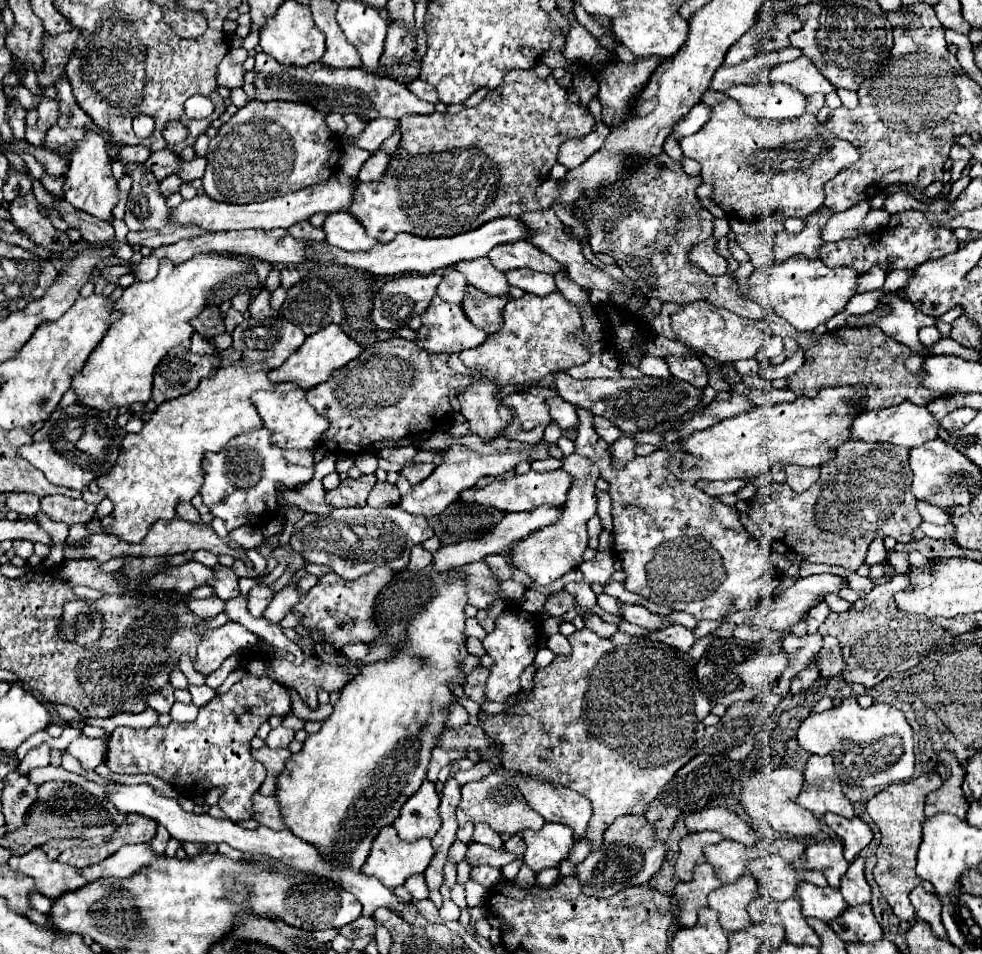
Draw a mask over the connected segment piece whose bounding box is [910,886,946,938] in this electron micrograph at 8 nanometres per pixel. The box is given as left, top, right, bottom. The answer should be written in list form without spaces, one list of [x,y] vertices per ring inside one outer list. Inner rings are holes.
[[[916,886],[910,892],[910,902],[916,908],[916,916],[930,924],[932,934],[936,934],[938,938],[946,938],[946,932],[944,932],[944,926],[940,920],[940,910],[942,910],[940,898],[932,892],[926,892],[922,886]]]

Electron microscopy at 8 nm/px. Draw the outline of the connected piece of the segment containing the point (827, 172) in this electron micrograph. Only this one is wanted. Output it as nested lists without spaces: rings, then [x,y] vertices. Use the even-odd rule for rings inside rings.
[[[726,98],[716,104],[710,120],[696,132],[680,140],[682,154],[700,162],[700,176],[714,188],[714,202],[726,212],[728,218],[742,222],[760,222],[764,218],[792,218],[810,216],[824,206],[824,184],[832,180],[842,168],[850,168],[858,162],[860,155],[856,148],[828,132],[814,114],[804,114],[796,120],[766,120],[750,118],[744,108]]]

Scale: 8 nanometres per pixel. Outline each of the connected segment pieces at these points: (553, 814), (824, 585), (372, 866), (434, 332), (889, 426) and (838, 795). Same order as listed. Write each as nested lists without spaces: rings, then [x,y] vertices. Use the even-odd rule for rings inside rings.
[[[516,776],[518,788],[528,798],[528,804],[548,822],[560,822],[574,830],[574,838],[584,838],[586,818],[592,814],[590,802],[570,788],[556,788],[530,776]]]
[[[820,574],[820,576],[808,576],[808,578],[798,578],[796,584],[788,590],[784,590],[780,596],[776,598],[768,598],[760,602],[760,610],[758,614],[752,618],[750,626],[756,628],[772,628],[772,630],[782,630],[782,628],[790,628],[794,624],[800,622],[802,614],[806,614],[810,608],[814,608],[818,602],[822,602],[828,594],[838,594],[844,584],[848,580],[836,574]]]
[[[384,826],[378,836],[374,838],[372,842],[372,848],[370,848],[370,854],[364,862],[364,866],[360,868],[362,872],[368,872],[372,876],[376,876],[386,888],[394,888],[394,886],[400,886],[404,884],[404,880],[412,874],[418,874],[418,872],[424,872],[434,856],[434,848],[430,844],[432,840],[430,838],[420,838],[420,840],[414,840],[414,842],[404,842],[398,834],[396,834],[396,828],[394,826]]]
[[[434,296],[428,312],[424,312],[422,328],[418,330],[416,344],[432,354],[436,352],[460,352],[466,348],[480,346],[486,338],[486,332],[474,326],[460,304],[444,302],[440,296]]]
[[[902,402],[886,410],[864,412],[864,416],[860,416],[860,420],[856,420],[856,424],[852,426],[852,440],[858,438],[866,442],[890,442],[896,446],[914,448],[914,446],[922,446],[928,440],[934,440],[938,436],[938,430],[940,430],[940,424],[934,418],[934,414],[928,412],[928,408],[916,406],[912,402]]]
[[[810,756],[804,770],[804,786],[796,800],[802,808],[814,812],[816,816],[824,816],[828,812],[844,818],[856,816],[850,800],[842,792],[832,756]]]

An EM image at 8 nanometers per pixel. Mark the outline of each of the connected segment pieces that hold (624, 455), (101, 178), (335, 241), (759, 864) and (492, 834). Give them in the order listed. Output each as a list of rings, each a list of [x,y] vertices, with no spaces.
[[[624,432],[612,446],[612,456],[616,456],[616,464],[624,464],[628,460],[632,460],[634,448],[636,448],[636,440],[634,440],[634,432]]]
[[[88,130],[84,134],[84,140],[74,144],[74,150],[70,154],[70,170],[64,182],[64,198],[74,208],[84,210],[100,220],[112,218],[112,208],[118,202],[118,190],[116,190],[116,180],[110,172],[110,166],[112,166],[112,160],[108,156],[104,138],[98,132]]]
[[[330,214],[324,222],[324,232],[328,244],[348,252],[366,252],[378,244],[352,214]]]
[[[766,854],[762,858],[752,860],[752,864],[748,864],[748,870],[756,878],[760,892],[778,902],[792,898],[800,882],[810,882],[816,886],[828,884],[818,872],[794,870],[792,864],[784,862],[778,854]]]
[[[478,822],[476,828],[474,828],[474,842],[480,842],[480,844],[488,844],[492,848],[502,848],[502,840],[500,840],[500,834],[496,830],[492,830],[488,824],[482,824]]]

